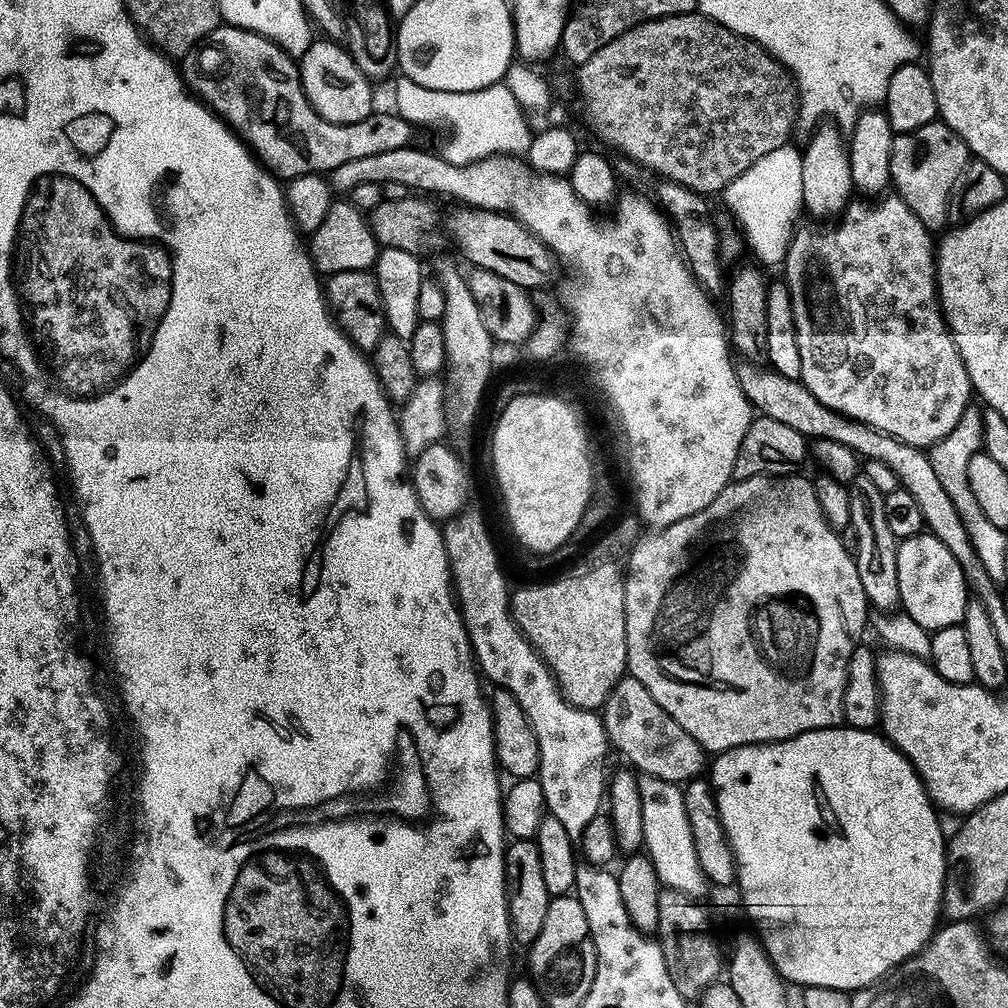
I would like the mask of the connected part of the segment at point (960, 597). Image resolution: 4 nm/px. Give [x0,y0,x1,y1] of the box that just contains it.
[897,534,970,630]

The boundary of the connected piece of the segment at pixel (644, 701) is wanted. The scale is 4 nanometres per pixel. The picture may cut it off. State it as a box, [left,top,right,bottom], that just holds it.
[602,674,706,785]

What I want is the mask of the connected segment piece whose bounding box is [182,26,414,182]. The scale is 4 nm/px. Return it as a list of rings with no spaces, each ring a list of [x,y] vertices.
[[[218,26],[195,50],[183,57],[182,79],[189,89],[207,107],[211,108],[254,153],[267,171],[281,181],[293,180],[306,174],[330,174],[342,162],[354,162],[354,158],[366,158],[409,147],[413,125],[395,113],[374,112],[362,122],[331,124],[312,108],[300,85],[300,68],[297,61],[274,43],[245,28]]]

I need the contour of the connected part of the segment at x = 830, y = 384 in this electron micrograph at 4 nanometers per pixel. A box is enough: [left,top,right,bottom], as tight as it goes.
[782,195,974,450]

